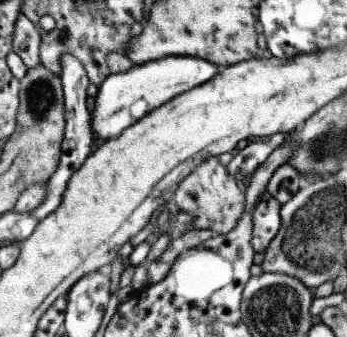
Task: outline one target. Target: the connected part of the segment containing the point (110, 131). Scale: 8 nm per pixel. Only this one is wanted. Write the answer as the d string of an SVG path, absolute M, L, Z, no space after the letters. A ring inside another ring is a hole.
M166 56L121 73L111 73L100 84L95 97L96 103L91 114L91 133L95 144L108 142L120 136L124 129L131 127L158 107L178 95L191 91L218 75L220 65L192 56Z

